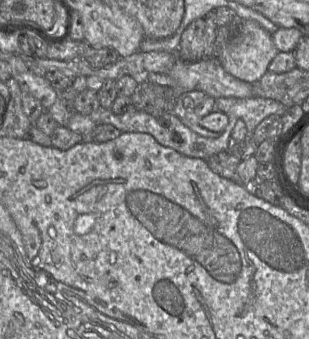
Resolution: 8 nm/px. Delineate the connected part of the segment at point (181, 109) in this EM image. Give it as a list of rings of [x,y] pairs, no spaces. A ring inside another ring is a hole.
[[[202,91],[183,92],[179,95],[173,114],[193,132],[203,137],[217,138],[221,133],[201,126],[204,116],[215,110],[215,99]]]

